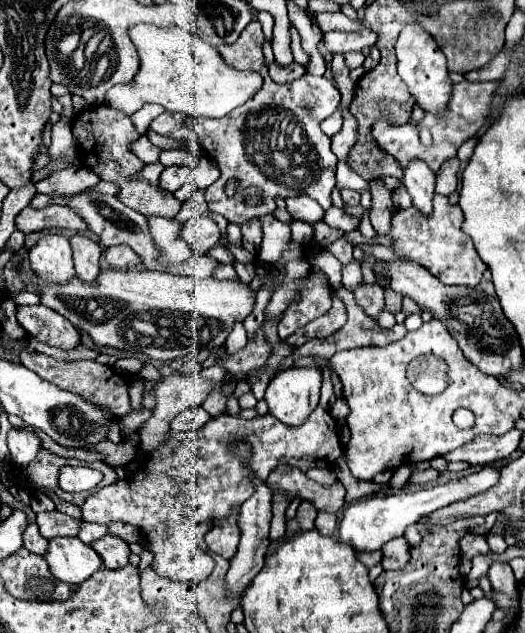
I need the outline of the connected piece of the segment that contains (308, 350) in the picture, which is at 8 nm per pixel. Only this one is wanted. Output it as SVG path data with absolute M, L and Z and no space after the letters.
M338 287L336 293L338 293L338 297L342 299L342 303L344 303L344 307L346 307L346 313L348 313L348 321L346 321L346 325L344 325L342 329L338 329L336 333L332 333L330 337L324 337L324 339L310 339L310 341L306 341L306 343L304 343L302 347L298 347L290 357L286 357L286 361L284 361L284 365L282 365L280 369L288 369L288 367L292 367L292 361L294 361L296 357L300 357L300 355L308 355L308 357L310 357L310 355L320 355L322 359L330 359L334 353L344 351L344 349L366 347L366 345L378 345L378 347L382 347L382 345L394 343L394 341L398 341L398 339L402 339L402 337L406 335L406 327L400 325L400 323L396 323L392 329L382 329L382 327L378 327L378 323L376 323L372 317L368 317L368 315L364 313L364 309L356 303L354 293L348 291L346 287Z

